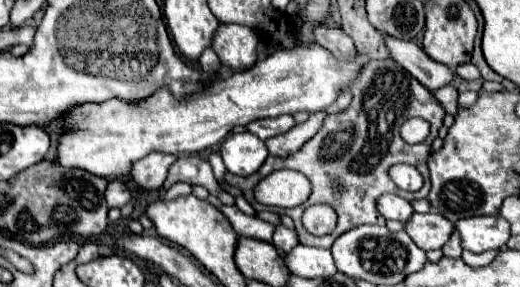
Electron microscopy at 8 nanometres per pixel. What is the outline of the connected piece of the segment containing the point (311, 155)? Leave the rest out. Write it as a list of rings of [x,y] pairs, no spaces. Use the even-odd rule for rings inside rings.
[[[386,58],[386,60],[366,62],[360,68],[360,74],[354,78],[350,92],[358,92],[358,98],[354,96],[352,104],[340,114],[332,114],[324,118],[322,128],[316,132],[316,136],[312,136],[312,140],[308,140],[300,148],[300,152],[288,158],[268,156],[264,166],[256,174],[252,174],[252,178],[232,178],[232,174],[226,174],[226,182],[230,186],[242,188],[244,198],[254,206],[256,212],[272,210],[272,212],[290,216],[296,224],[300,242],[306,246],[330,248],[332,242],[350,228],[356,228],[360,224],[384,224],[384,218],[376,210],[376,200],[388,192],[402,194],[402,190],[398,190],[388,176],[388,168],[394,164],[410,164],[424,176],[424,192],[414,192],[414,194],[404,192],[406,200],[426,198],[430,192],[430,174],[428,174],[426,158],[430,154],[432,140],[438,136],[438,128],[442,126],[444,114],[446,114],[444,108],[436,102],[436,98],[432,98],[430,90],[424,90],[424,86],[420,86],[420,82],[416,82],[416,78],[412,78],[400,64],[396,64],[392,58]],[[412,116],[418,116],[430,122],[428,138],[416,146],[406,144],[400,136],[400,126],[406,122],[406,118],[412,118]],[[280,168],[294,168],[310,178],[312,194],[304,204],[296,208],[274,208],[274,206],[258,204],[254,200],[252,188],[256,186],[256,182],[260,182],[260,178],[266,178],[272,170],[280,170]],[[332,178],[336,178],[342,186],[338,192],[332,190]],[[312,204],[330,204],[336,210],[338,226],[334,234],[314,236],[302,226],[302,212]]]

